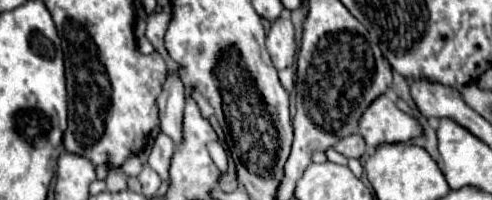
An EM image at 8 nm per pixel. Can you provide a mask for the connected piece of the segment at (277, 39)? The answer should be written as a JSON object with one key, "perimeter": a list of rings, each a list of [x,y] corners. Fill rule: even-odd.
{"perimeter":[[[279,17],[273,25],[271,31],[267,33],[267,51],[271,55],[273,65],[281,71],[291,67],[295,63],[295,35],[293,35],[293,23],[287,17]]]}

